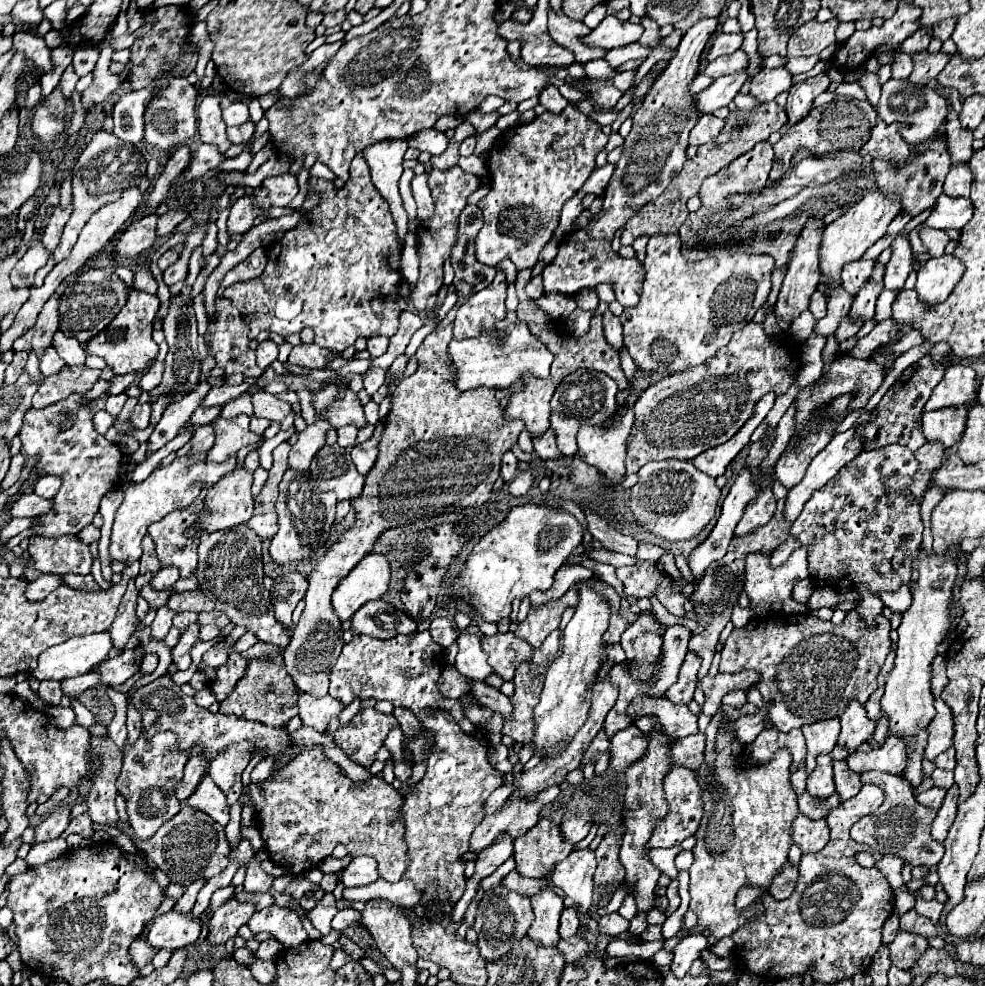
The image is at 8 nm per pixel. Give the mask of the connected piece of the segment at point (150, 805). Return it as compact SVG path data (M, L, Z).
M143 731L135 743L125 741L123 769L117 777L117 791L125 797L129 823L139 839L153 837L155 831L181 809L181 801L175 797L175 787L183 779L183 769L189 761L191 749L177 751L177 747L173 747L173 743L177 743L175 739L177 735L171 731L157 733L153 737L147 737Z

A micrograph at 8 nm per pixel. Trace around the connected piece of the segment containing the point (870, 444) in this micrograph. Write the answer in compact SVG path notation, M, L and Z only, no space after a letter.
M923 357L921 361L913 363L907 371L903 371L903 375L897 379L897 383L887 391L887 395L877 405L875 419L871 423L865 423L859 429L859 435L865 439L865 449L879 449L879 447L885 447L885 445L891 445L891 443L907 445L909 435L911 435L911 429L921 419L923 405L927 403L933 387L943 377L945 367L947 367L945 363L943 365L937 365L937 363L929 361L929 357Z

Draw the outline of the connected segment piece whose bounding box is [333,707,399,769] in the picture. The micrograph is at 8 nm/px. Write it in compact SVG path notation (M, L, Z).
M373 707L361 709L347 725L339 725L333 733L335 745L357 765L369 769L377 759L377 751L383 747L385 737L399 723L393 713L379 713Z

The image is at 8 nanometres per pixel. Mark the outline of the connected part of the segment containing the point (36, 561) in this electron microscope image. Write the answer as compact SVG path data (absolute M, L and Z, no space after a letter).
M65 535L59 539L33 537L29 553L33 567L41 573L55 573L55 575L91 573L93 559L89 553L89 545L85 545L73 535Z

